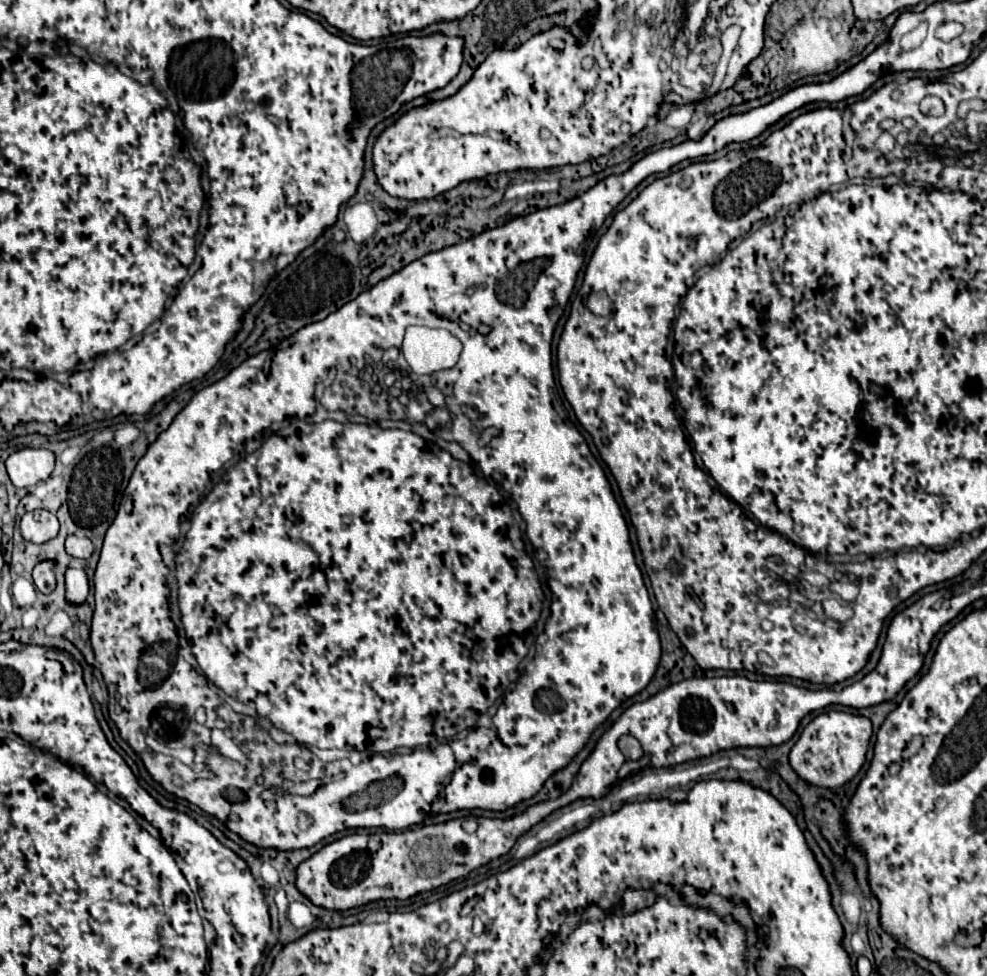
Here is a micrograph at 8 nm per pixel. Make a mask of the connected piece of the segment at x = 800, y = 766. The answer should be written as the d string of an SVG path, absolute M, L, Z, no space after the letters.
M825 711L803 729L799 741L793 745L789 753L789 761L795 773L807 783L837 789L859 773L869 749L869 739L871 739L871 721L867 717L845 711Z

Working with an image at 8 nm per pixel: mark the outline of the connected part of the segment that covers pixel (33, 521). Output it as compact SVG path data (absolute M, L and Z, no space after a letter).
M43 509L25 513L19 527L21 527L23 539L31 541L31 543L47 543L49 539L57 537L57 533L59 533L57 517Z

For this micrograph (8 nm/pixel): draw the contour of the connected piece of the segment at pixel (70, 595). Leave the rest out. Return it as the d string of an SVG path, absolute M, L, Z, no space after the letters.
M69 567L65 573L66 598L71 603L83 603L89 593L85 571Z

